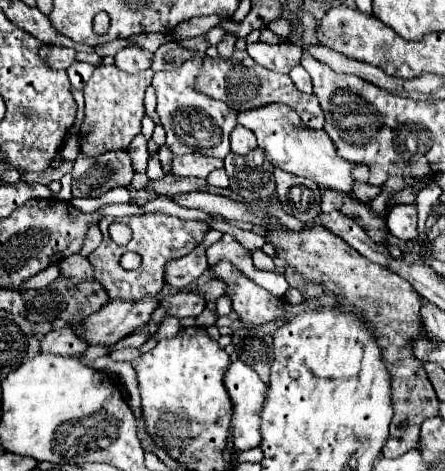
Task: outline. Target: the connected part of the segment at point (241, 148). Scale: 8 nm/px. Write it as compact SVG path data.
M236 125L230 133L230 145L232 145L232 151L238 153L238 155L246 155L248 151L252 151L256 147L256 135L242 127L242 125Z

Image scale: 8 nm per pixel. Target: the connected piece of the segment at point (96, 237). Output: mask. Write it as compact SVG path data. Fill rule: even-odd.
M91 225L87 232L80 254L88 257L88 255L90 255L90 253L92 253L92 251L94 251L94 249L100 245L102 239L102 233L98 225Z

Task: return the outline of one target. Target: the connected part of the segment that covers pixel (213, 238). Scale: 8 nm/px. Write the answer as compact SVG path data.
M210 229L204 237L204 241L192 249L188 255L176 259L176 261L170 261L168 263L168 269L166 269L166 283L172 285L172 287L178 287L178 289L184 289L188 287L190 283L194 283L206 269L208 269L208 263L206 263L206 247L216 243L218 239L222 237L220 231L216 229Z

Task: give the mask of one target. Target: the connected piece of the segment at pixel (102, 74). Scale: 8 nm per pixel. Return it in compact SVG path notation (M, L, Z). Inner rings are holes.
M98 65L94 67L92 77L88 79L84 87L84 99L86 99L86 117L84 125L78 133L80 149L90 155L98 157L100 153L112 151L112 149L128 149L134 135L140 133L140 121L144 117L144 91L152 83L154 71L146 69L142 73L130 75L116 65Z

